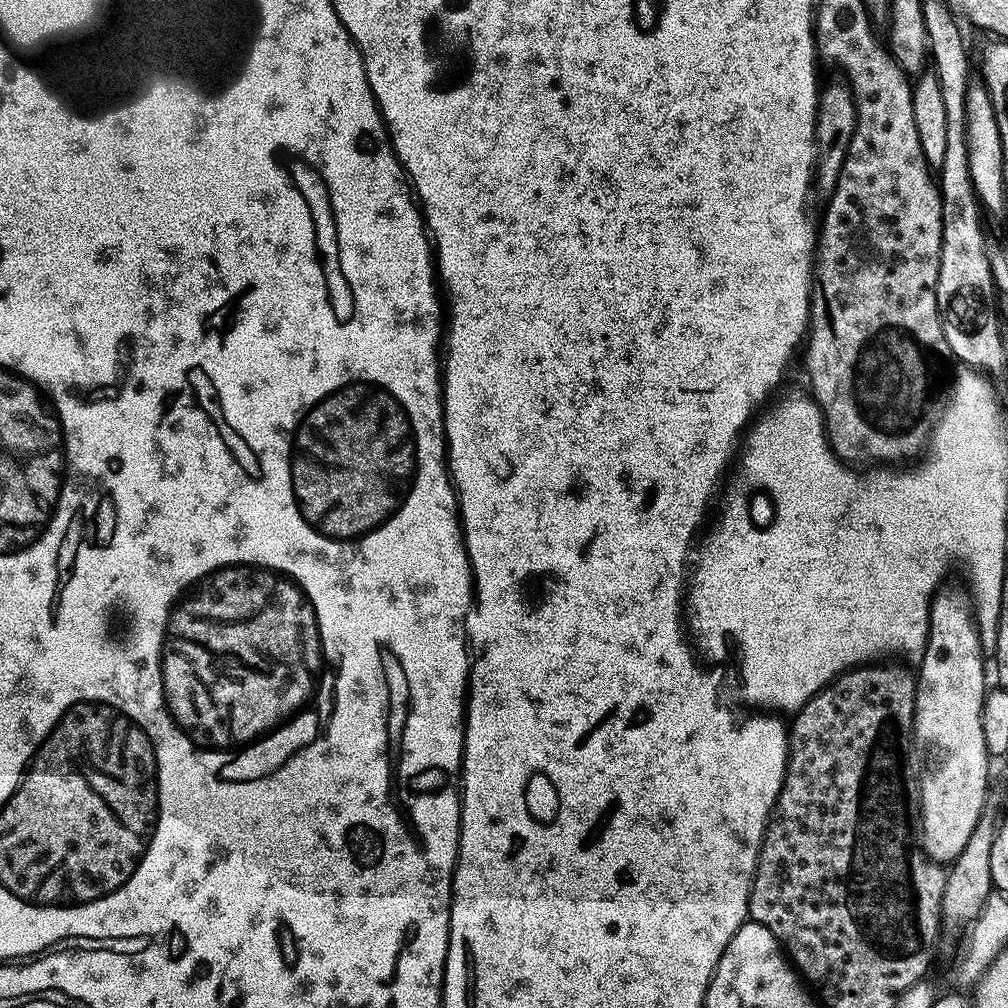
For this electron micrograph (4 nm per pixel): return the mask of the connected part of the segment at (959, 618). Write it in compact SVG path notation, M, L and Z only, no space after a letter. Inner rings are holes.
M963 587L948 588L937 591L928 615L928 644L924 647L924 655L919 657L920 676L916 680L916 709L914 710L914 726L912 727L912 735L914 737L915 747L918 749L919 755L922 757L922 772L920 779L920 831L922 833L922 843L924 851L928 853L931 859L937 862L952 862L957 856L962 854L966 842L973 833L975 823L978 822L978 816L982 813L984 797L988 793L990 787L990 777L988 778L988 762L990 755L987 752L986 740L983 738L982 714L983 704L986 695L986 687L984 688L984 659L986 653L980 647L980 632L976 628L973 609L970 607L970 596Z

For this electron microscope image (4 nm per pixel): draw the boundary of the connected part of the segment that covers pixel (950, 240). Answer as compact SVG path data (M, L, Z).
M926 6L923 10L923 20L926 22L932 68L939 82L946 111L945 162L938 170L938 187L942 202L942 258L938 270L936 301L942 322L942 334L946 334L946 342L953 357L959 363L960 360L964 363L961 365L996 378L1004 368L1006 355L1000 337L996 286L992 280L990 263L986 258L987 239L984 226L980 222L982 208L971 182L967 158L966 96L970 87L970 62L958 26L960 24L950 8Z

